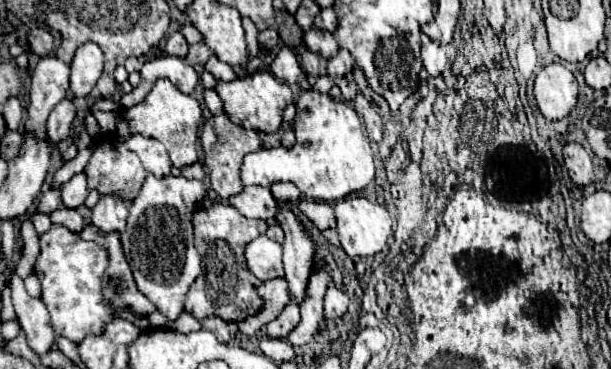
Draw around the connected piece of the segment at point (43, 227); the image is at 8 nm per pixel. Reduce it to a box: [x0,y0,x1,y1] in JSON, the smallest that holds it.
[31,212,51,232]

